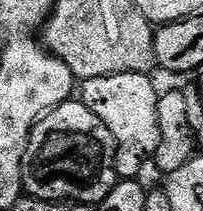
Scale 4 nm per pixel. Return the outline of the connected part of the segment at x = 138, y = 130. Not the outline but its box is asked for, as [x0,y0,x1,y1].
[80,74,160,180]

